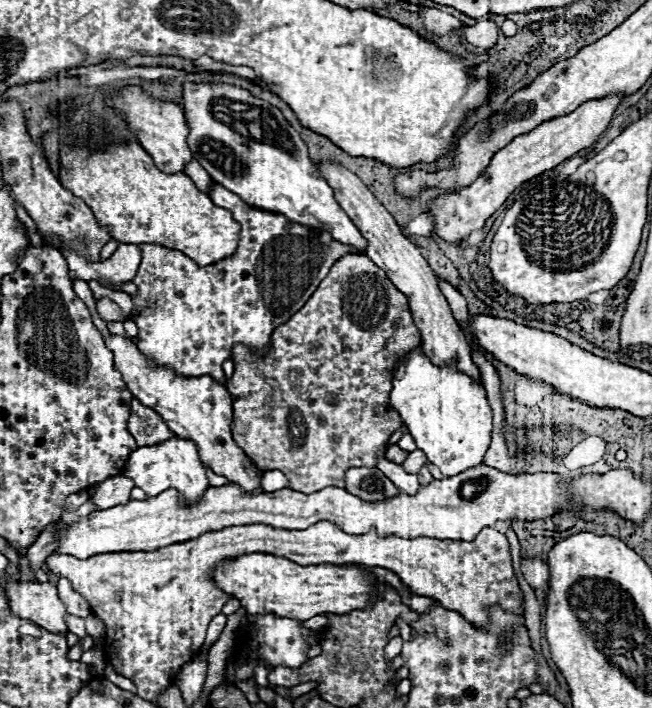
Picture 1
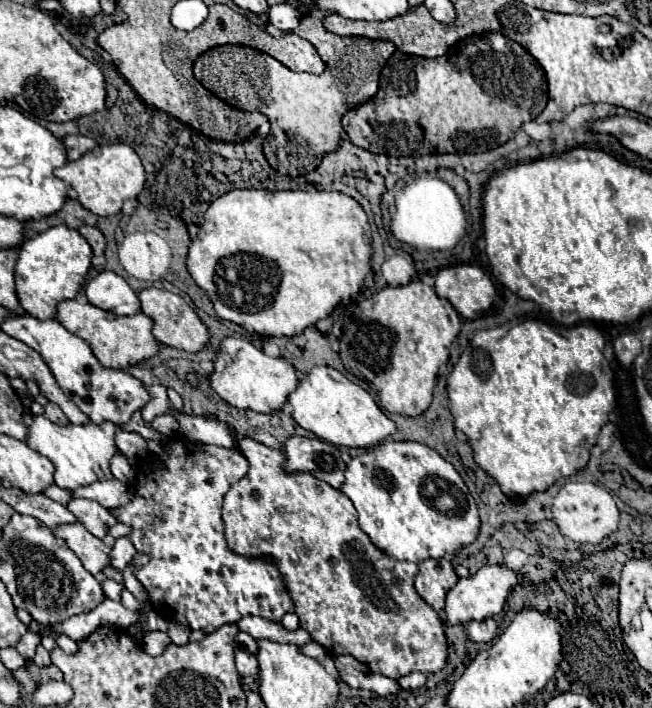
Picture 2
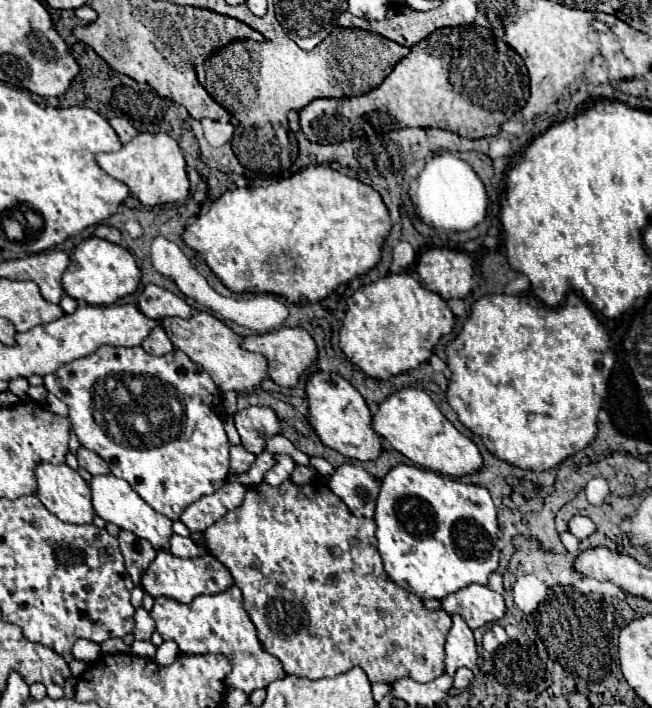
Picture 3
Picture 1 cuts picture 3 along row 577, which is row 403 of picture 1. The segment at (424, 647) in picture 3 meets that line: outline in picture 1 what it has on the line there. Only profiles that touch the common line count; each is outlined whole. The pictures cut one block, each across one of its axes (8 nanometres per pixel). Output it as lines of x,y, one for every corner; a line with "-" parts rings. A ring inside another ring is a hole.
346,254
334,268
328,272
328,276
322,280
322,284
316,288
314,296
282,326
278,326
272,336
270,336
270,348
266,354
254,354
252,348
244,344
234,344
232,346
232,362
234,362
234,374
232,378
226,380
226,388
232,396
232,408
234,408
234,420
232,420
232,438
236,444
248,454
248,458
260,468
260,470
280,470
284,472
286,478
290,478
290,488
310,494
316,490
322,490
326,486
338,486
344,488
344,472
352,466
376,466
376,454
380,448
388,442
388,438
402,426
402,418
398,416
396,410
390,408
388,396
392,390
392,374
394,374
394,364
400,356
406,352
414,350
420,344
420,332
414,326
410,308
408,308
408,298
394,288
394,284
388,280
388,276
378,268
368,256
364,254

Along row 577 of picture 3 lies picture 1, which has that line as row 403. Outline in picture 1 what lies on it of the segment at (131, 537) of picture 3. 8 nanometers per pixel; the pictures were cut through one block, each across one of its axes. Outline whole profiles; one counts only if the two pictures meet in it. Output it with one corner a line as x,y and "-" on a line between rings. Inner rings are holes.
132,398
130,418
128,418
126,428
136,438
138,446
142,446
142,444
158,444
158,442
168,440
170,436
174,436
170,432
170,428
164,424
164,420
152,408
140,404
138,398

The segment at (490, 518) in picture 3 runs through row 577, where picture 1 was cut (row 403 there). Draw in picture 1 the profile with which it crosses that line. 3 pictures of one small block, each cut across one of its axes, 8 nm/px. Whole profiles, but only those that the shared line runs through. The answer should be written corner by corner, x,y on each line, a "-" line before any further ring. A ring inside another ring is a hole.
422,346
398,358
394,370
400,366
404,374
392,378
390,406
400,414
402,424
426,454
428,462
438,466
444,476
456,476
482,464
492,434
492,408
484,386
464,372
458,372
454,364
434,366
430,358
424,356

